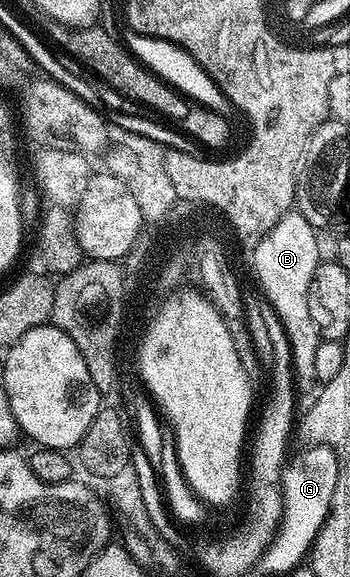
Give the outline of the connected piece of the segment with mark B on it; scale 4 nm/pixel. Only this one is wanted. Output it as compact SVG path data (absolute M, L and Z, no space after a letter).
M289 211L285 217L278 219L276 226L265 237L255 242L253 249L256 250L252 253L252 265L264 292L263 300L269 301L274 311L278 311L278 319L282 319L282 327L286 327L286 339L290 339L292 376L296 378L296 388L301 394L311 394L318 385L316 352L322 340L318 327L314 327L308 302L310 279L314 279L314 271L320 264L316 230L301 213Z

